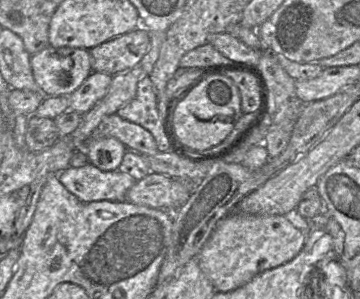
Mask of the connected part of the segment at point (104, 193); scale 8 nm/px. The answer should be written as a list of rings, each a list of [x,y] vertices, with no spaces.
[[[91,163],[79,168],[69,166],[59,174],[59,180],[83,202],[126,201],[128,190],[137,181],[129,174],[102,171]]]

